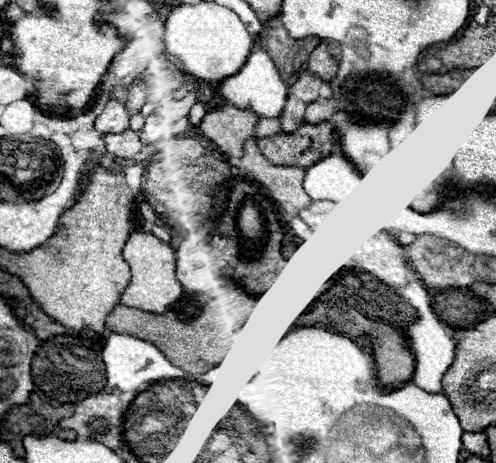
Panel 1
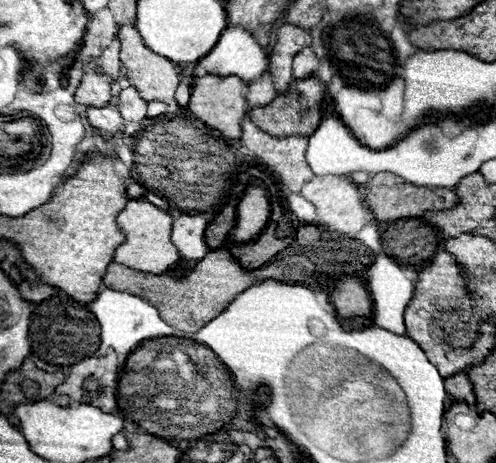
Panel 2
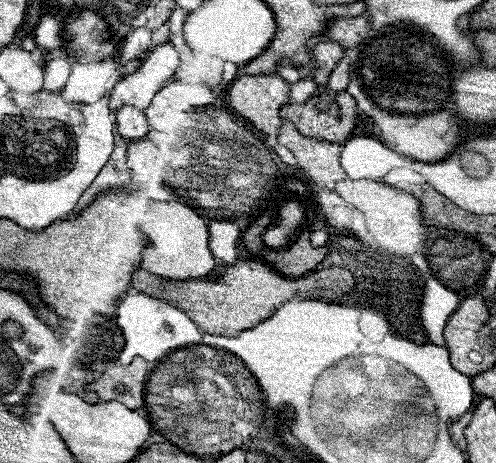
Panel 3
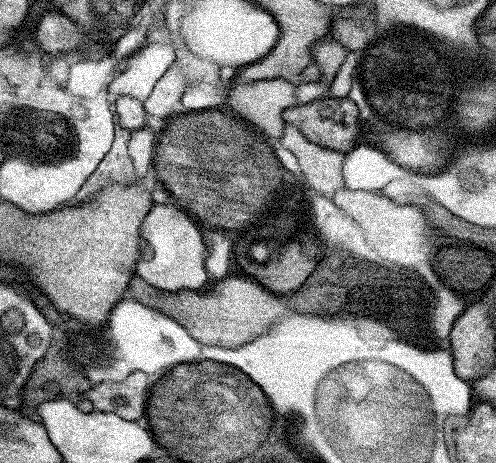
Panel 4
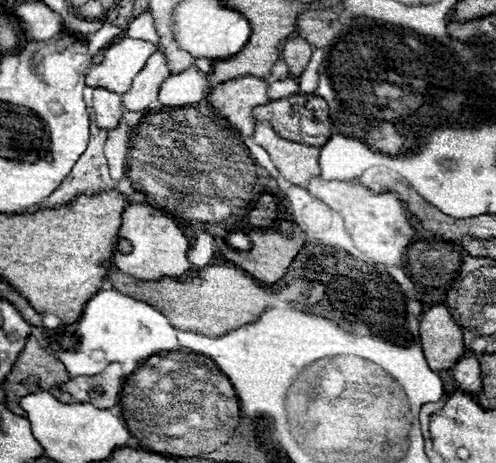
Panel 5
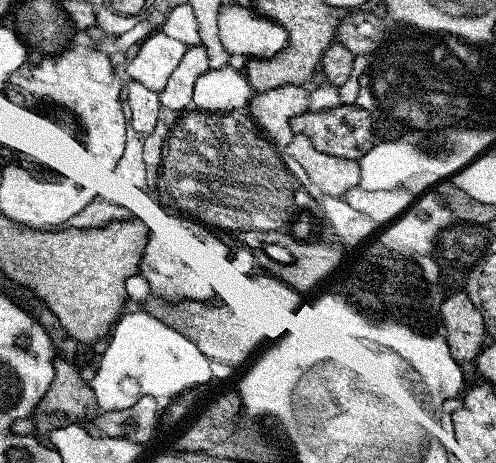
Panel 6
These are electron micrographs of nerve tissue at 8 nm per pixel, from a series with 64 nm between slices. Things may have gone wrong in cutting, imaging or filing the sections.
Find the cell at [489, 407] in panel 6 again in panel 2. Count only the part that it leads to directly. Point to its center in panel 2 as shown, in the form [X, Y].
[477, 448]

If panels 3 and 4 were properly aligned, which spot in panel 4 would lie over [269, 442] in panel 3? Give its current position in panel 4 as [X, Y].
[277, 446]

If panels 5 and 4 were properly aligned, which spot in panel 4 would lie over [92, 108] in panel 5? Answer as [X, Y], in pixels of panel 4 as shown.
[116, 112]

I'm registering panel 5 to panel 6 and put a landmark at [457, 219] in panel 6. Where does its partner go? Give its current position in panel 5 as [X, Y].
[431, 236]

